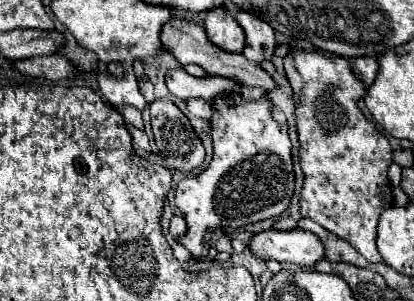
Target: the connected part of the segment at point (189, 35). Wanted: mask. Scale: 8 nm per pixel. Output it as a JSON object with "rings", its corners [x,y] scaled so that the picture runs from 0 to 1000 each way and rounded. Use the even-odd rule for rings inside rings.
{"rings":[[[418,63],[399,83],[394,96],[394,150],[428,189],[428,203],[437,216],[452,216],[452,209],[471,209],[481,223],[490,223],[490,236],[500,249],[539,249],[558,269],[568,269],[572,282],[582,289],[635,289],[645,302],[655,302],[664,289],[664,269],[655,262],[655,249],[645,236],[635,236],[630,223],[601,209],[582,176],[548,176],[529,156],[519,156],[500,116],[495,116],[495,96],[486,96],[471,70],[452,70],[452,63]]]}

